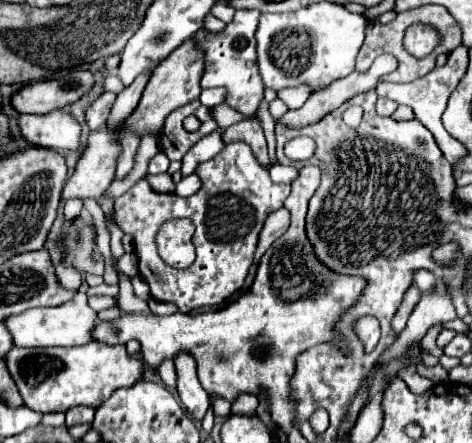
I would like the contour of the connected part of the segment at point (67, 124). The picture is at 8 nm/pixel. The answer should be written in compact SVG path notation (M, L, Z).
M57 110L49 114L23 114L19 118L21 134L37 146L49 146L49 148L69 148L77 150L81 126L75 122L75 118L69 112Z

